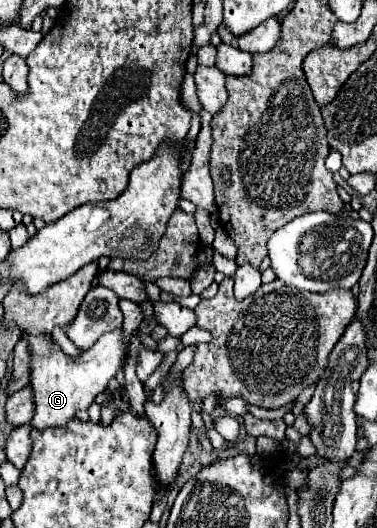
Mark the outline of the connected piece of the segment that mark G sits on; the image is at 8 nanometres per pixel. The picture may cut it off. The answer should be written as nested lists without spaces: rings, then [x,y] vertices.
[[[124,330],[104,334],[90,350],[72,358],[62,352],[62,348],[54,342],[52,336],[36,338],[32,334],[22,334],[32,354],[28,386],[34,392],[34,416],[30,420],[30,426],[34,430],[46,430],[50,426],[66,426],[68,420],[72,420],[78,410],[88,410],[88,406],[94,402],[94,396],[104,392],[108,380],[114,378],[114,374],[122,368],[122,356],[124,356],[122,336]]]

